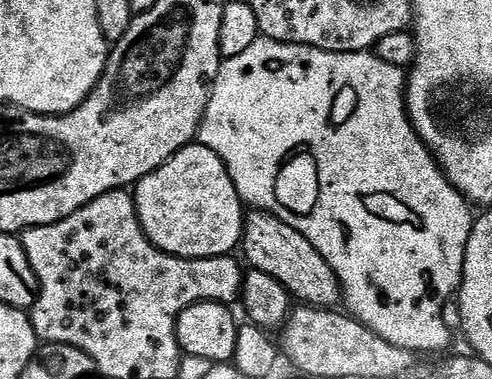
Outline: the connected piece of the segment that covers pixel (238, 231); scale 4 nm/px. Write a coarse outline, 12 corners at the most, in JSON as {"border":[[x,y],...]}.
{"border":[[182,147],[134,187],[144,235],[175,258],[241,245],[226,164]]}

